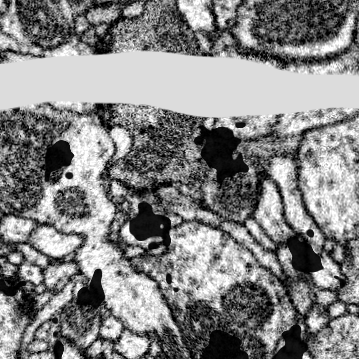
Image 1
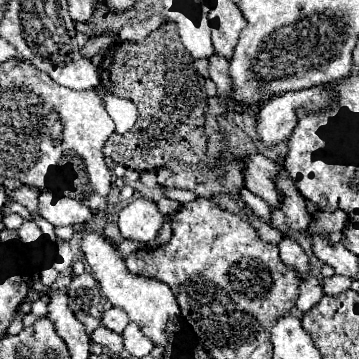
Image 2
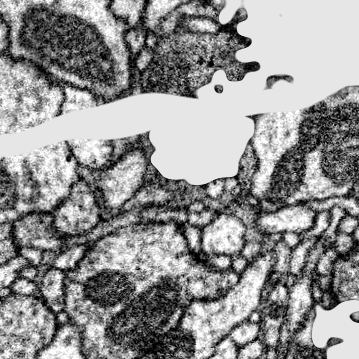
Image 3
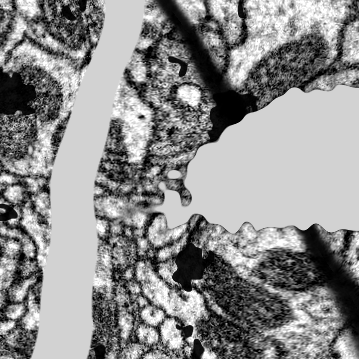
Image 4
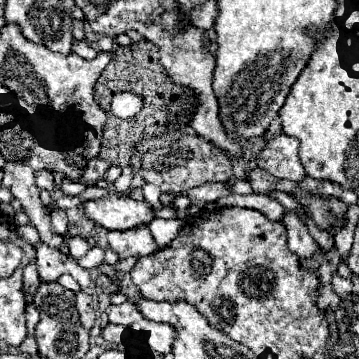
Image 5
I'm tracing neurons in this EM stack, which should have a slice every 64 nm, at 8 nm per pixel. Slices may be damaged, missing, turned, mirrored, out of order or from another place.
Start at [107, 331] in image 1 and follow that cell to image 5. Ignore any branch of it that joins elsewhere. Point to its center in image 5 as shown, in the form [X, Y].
[127, 314]

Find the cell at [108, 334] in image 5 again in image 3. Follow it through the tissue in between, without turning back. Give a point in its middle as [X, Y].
[251, 353]

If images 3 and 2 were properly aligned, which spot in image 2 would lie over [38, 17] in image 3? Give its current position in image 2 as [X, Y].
[317, 27]

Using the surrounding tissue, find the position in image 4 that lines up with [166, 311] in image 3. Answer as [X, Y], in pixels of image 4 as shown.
[215, 294]

